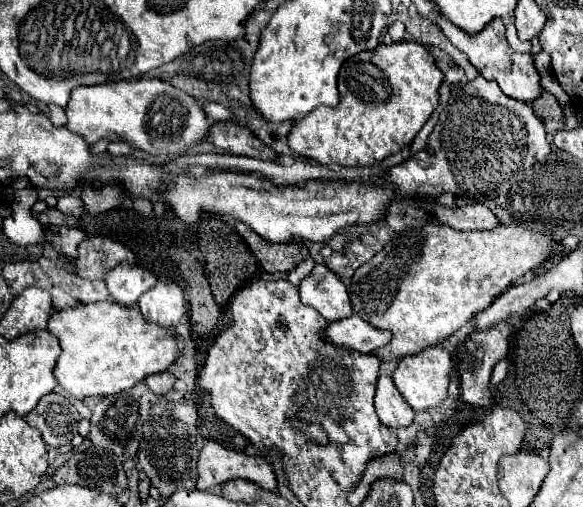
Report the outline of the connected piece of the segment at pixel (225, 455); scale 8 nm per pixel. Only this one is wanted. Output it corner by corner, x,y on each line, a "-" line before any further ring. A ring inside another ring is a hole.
207,442
197,460
197,488
207,490
233,478
247,478
265,490
275,490
277,480
271,466
257,456
223,448
219,442

